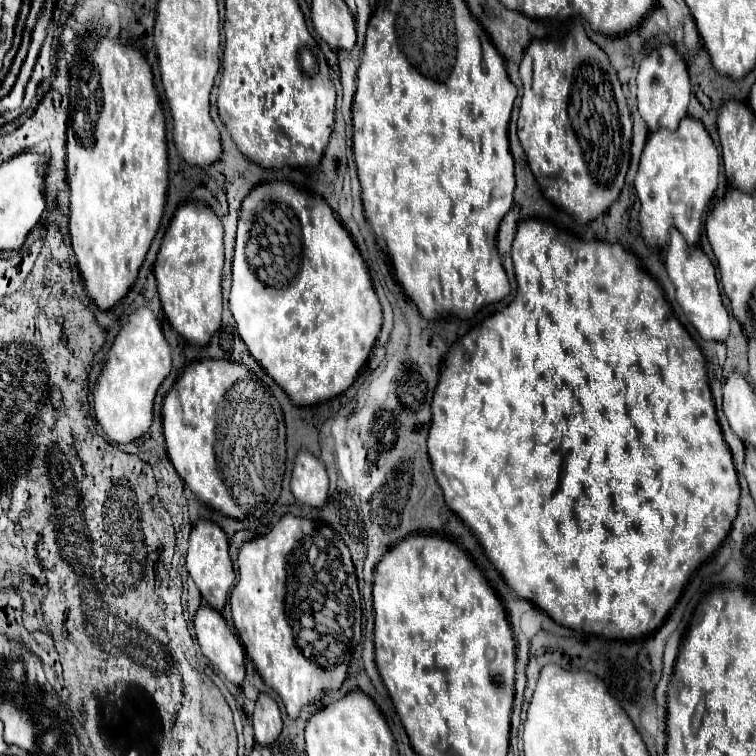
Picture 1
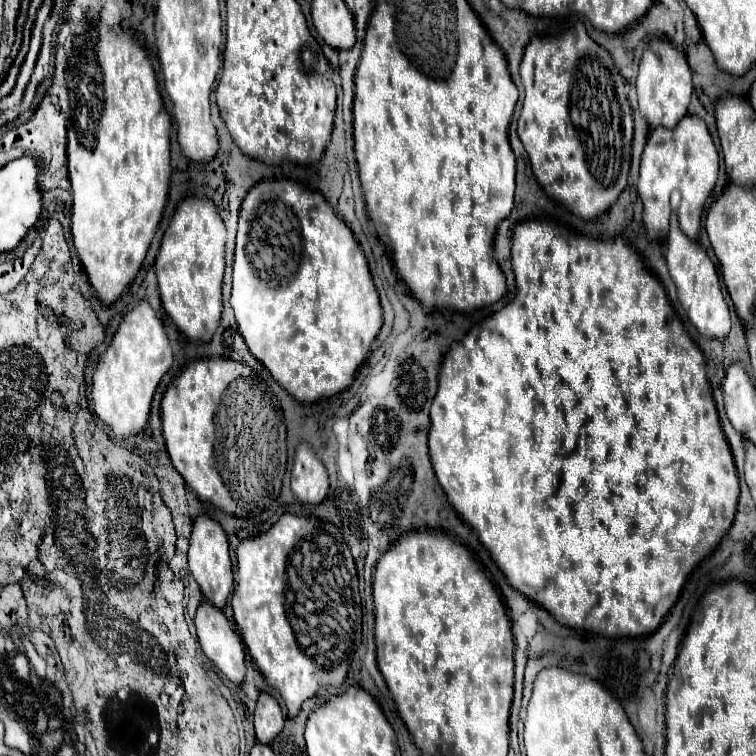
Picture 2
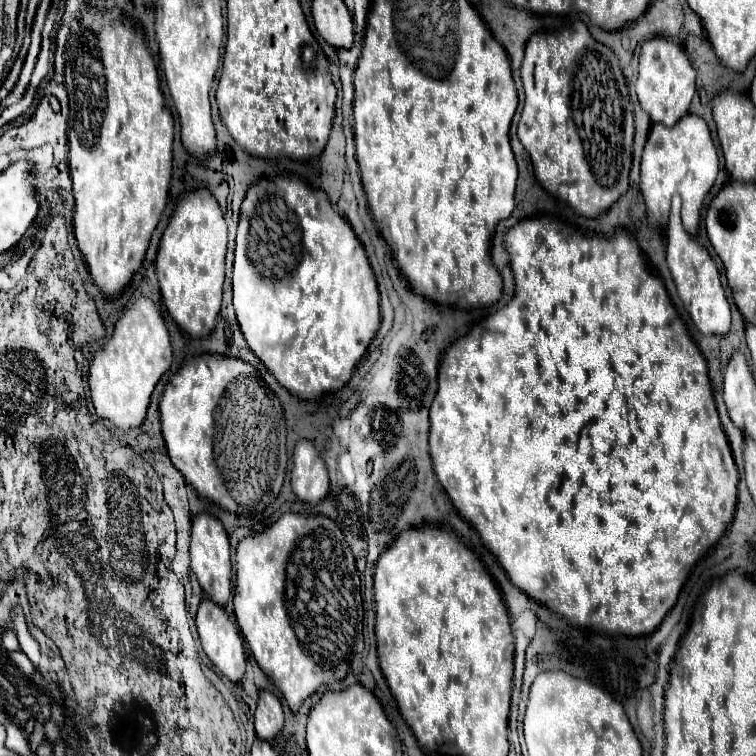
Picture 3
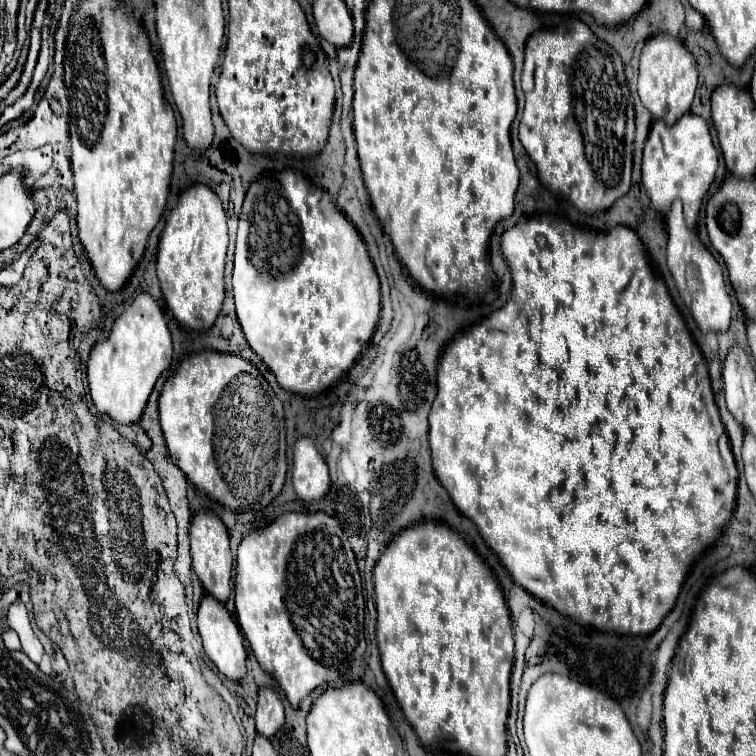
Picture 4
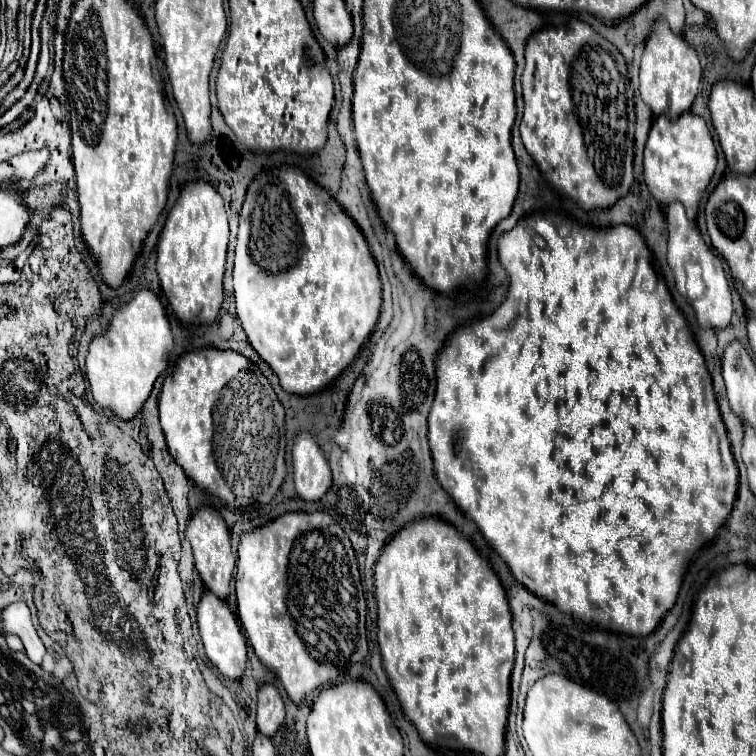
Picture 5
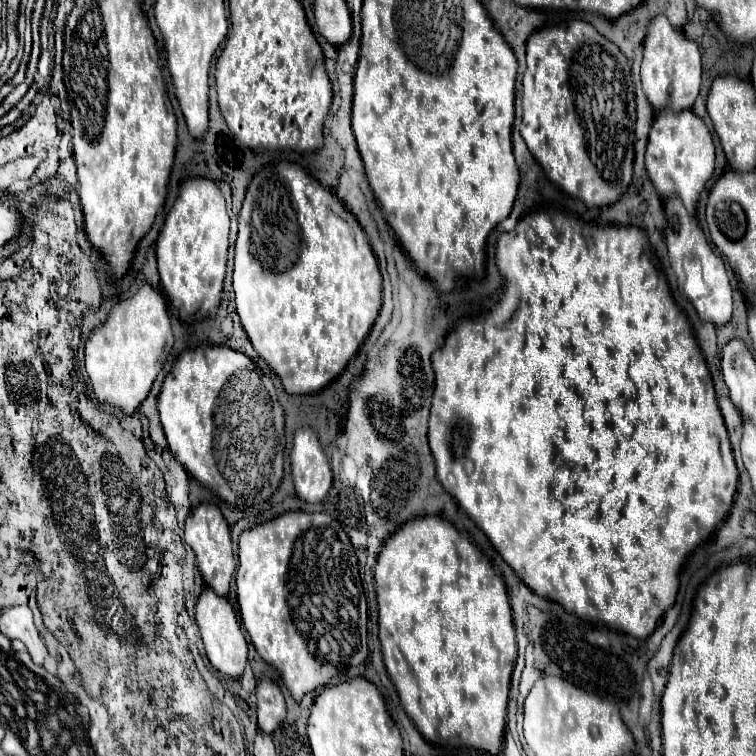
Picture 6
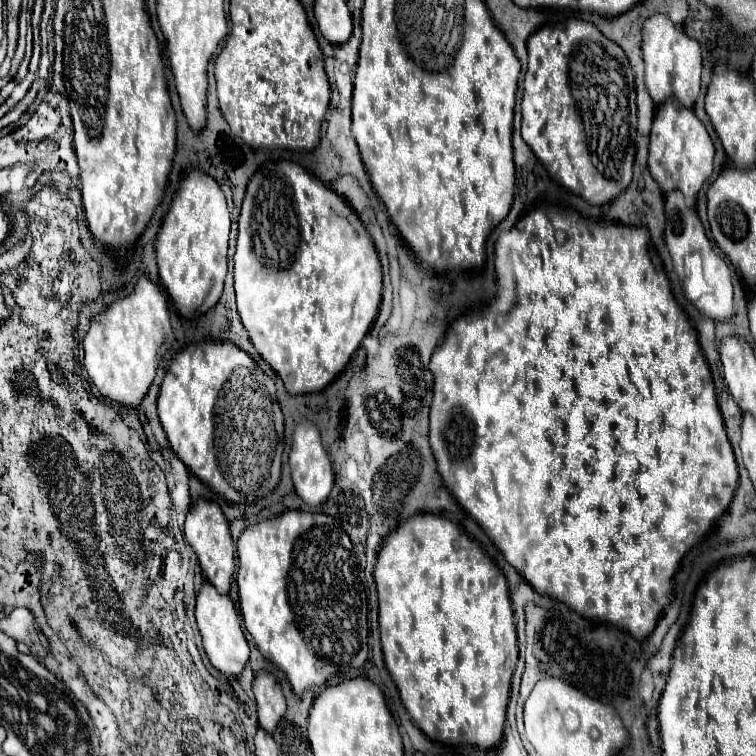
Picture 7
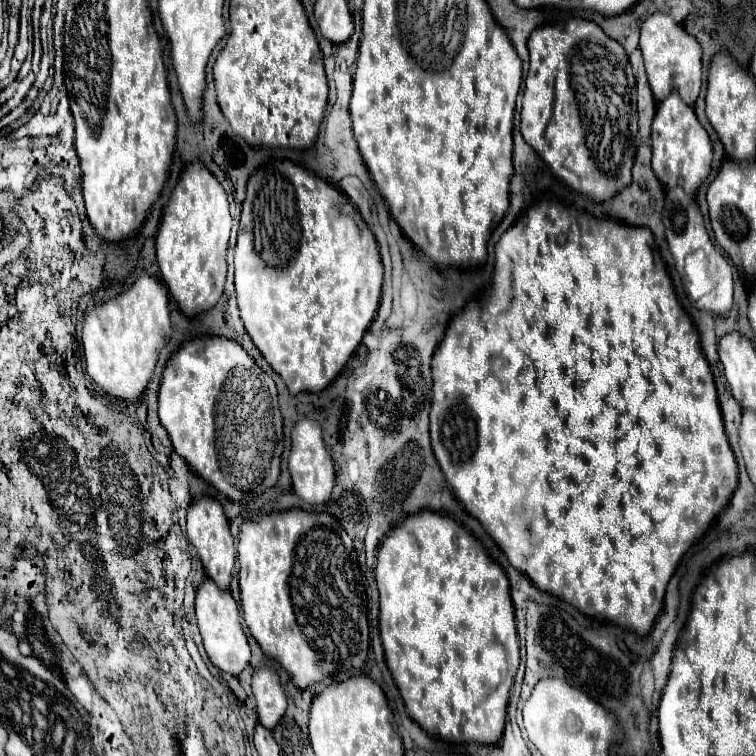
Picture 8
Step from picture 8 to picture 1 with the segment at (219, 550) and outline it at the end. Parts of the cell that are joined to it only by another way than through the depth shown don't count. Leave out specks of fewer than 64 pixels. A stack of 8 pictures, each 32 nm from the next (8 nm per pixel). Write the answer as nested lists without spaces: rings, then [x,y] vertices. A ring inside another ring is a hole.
[[[200,520],[194,524],[192,528],[192,536],[190,536],[190,546],[188,546],[188,554],[186,554],[186,570],[190,574],[190,578],[194,580],[194,584],[198,586],[198,590],[202,592],[202,598],[208,606],[212,606],[214,610],[222,612],[230,588],[234,586],[234,568],[232,568],[232,560],[228,554],[228,538],[222,532],[220,526],[216,526],[210,520]]]

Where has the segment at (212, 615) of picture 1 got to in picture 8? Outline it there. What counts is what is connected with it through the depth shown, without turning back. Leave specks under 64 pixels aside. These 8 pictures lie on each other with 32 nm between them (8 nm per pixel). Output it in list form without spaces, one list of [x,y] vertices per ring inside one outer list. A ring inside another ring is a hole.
[[[206,578],[196,590],[196,620],[204,640],[204,650],[210,662],[226,674],[238,676],[250,660],[250,646],[240,622],[240,610],[230,592],[222,592],[210,578]]]

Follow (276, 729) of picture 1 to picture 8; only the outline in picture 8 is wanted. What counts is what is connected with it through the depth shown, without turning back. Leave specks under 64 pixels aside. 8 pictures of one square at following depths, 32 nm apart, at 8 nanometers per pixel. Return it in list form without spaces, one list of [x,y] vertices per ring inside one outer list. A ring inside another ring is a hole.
[[[268,666],[258,668],[252,678],[252,694],[256,698],[260,724],[268,730],[274,730],[278,720],[286,712],[286,696],[278,674]]]

